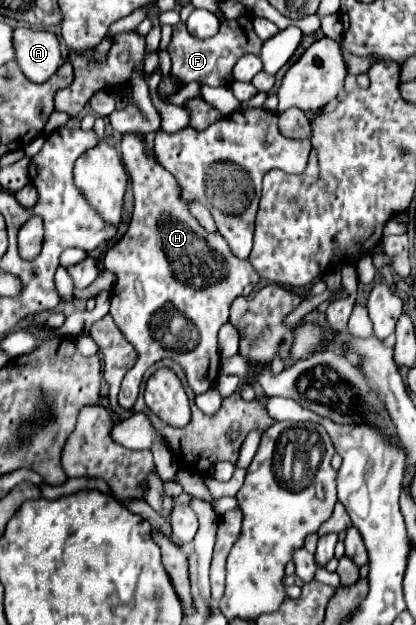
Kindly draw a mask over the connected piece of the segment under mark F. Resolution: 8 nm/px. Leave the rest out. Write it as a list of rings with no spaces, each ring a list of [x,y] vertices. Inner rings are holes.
[[[242,16],[240,20],[226,20],[220,26],[220,32],[208,40],[198,40],[188,31],[186,24],[180,22],[174,26],[174,34],[172,34],[172,42],[168,46],[168,54],[172,58],[172,68],[170,68],[170,76],[162,78],[158,92],[160,98],[166,100],[168,96],[176,94],[182,86],[186,86],[188,82],[200,82],[206,86],[228,86],[234,76],[232,76],[232,68],[238,62],[238,58],[246,56],[246,54],[260,54],[262,48],[262,40],[254,34],[254,30],[250,28],[250,16]]]

